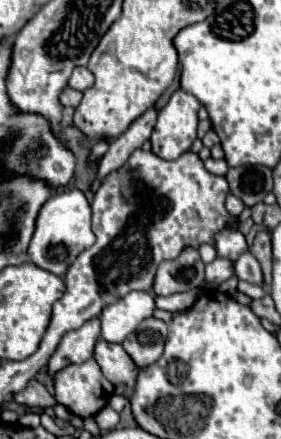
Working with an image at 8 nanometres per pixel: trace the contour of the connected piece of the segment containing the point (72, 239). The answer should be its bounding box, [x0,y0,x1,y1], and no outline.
[29,188,95,276]

